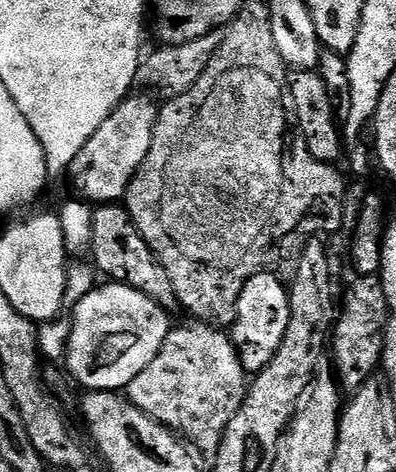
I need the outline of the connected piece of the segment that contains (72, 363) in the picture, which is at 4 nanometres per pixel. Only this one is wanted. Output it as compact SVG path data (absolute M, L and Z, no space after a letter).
M113 281L95 286L84 301L80 301L72 309L72 318L70 319L70 340L66 350L65 366L72 376L73 382L79 388L86 391L117 391L121 392L130 382L136 373L143 369L148 369L152 357L160 353L160 345L168 337L172 326L172 320L169 319L167 308L160 306L152 297L132 289L126 283L116 283Z

